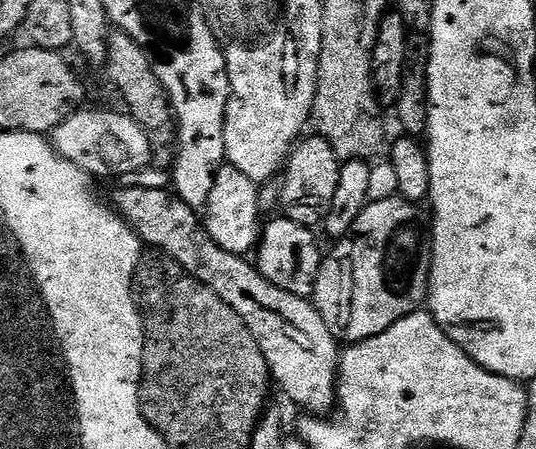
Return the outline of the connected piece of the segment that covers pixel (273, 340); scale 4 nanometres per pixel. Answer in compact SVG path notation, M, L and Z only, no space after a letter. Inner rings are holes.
M122 187L115 193L112 206L147 248L175 259L187 275L212 289L216 297L220 297L242 318L256 345L260 345L260 353L264 353L266 364L270 367L271 380L276 384L277 390L279 387L296 406L303 407L306 413L322 417L335 410L340 343L309 298L293 295L272 285L258 272L257 266L251 260L249 263L249 258L225 251L220 245L216 245L216 241L212 241L210 234L206 232L206 224L200 218L199 212L192 210L173 190L165 191L162 187Z

